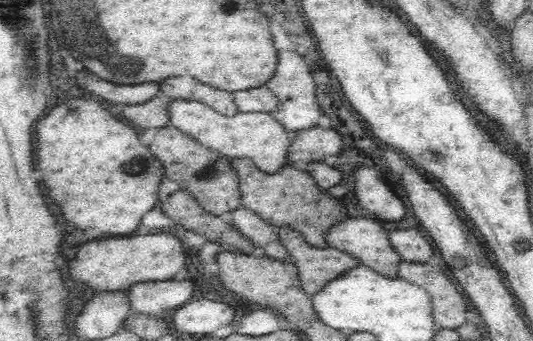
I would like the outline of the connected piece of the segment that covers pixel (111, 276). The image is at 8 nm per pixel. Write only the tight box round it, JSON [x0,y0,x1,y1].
[68,230,186,293]

